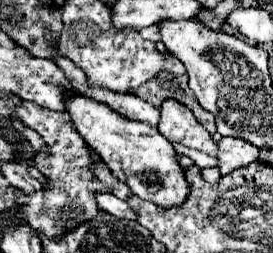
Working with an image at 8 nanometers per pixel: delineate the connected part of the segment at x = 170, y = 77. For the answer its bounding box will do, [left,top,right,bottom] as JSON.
[135,72,217,134]

